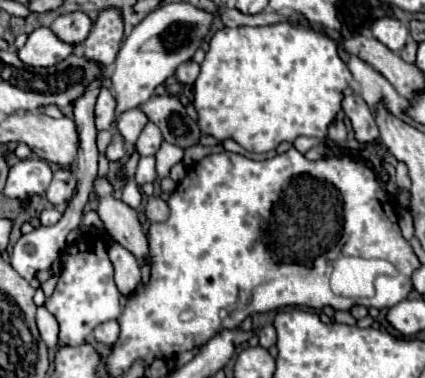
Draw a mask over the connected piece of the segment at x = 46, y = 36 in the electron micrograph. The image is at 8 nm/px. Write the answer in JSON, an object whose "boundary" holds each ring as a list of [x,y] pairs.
{"boundary":[[[38,27],[28,35],[26,45],[18,51],[18,57],[32,67],[52,67],[66,59],[72,51],[74,47],[62,43],[50,29]]]}

